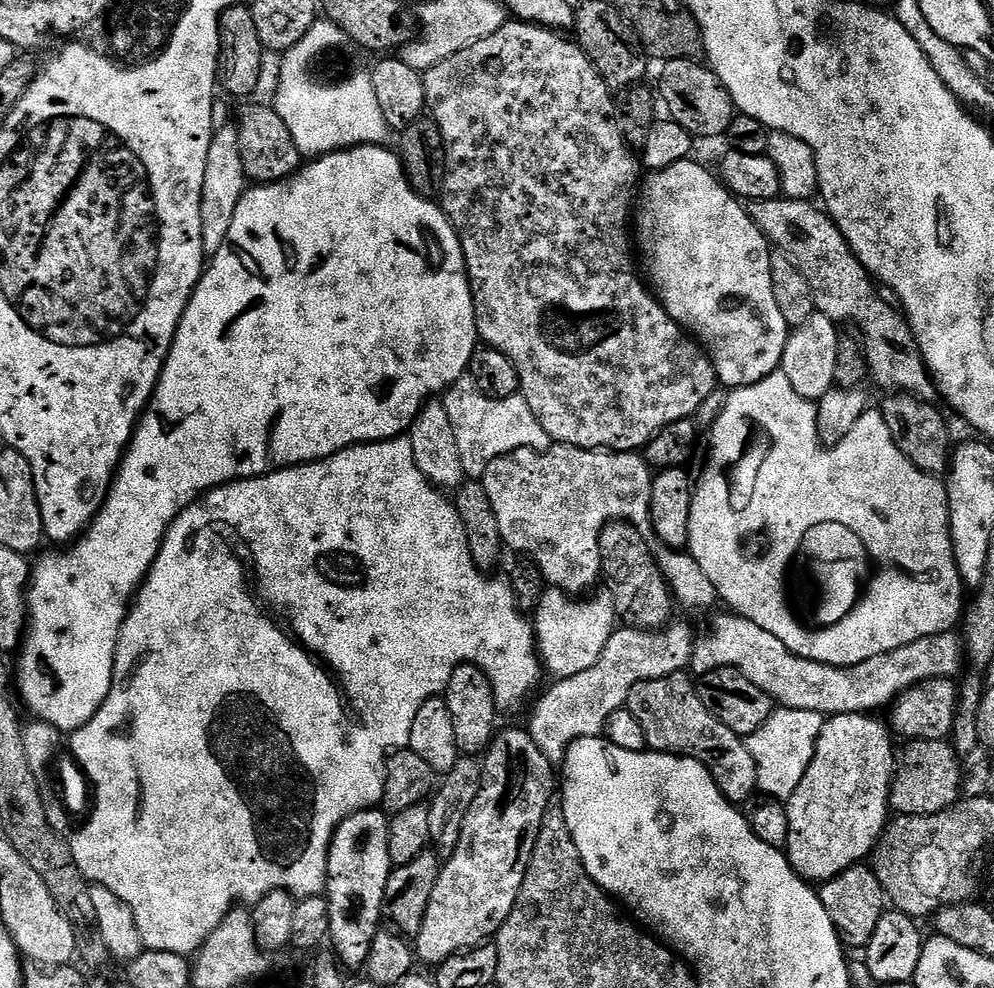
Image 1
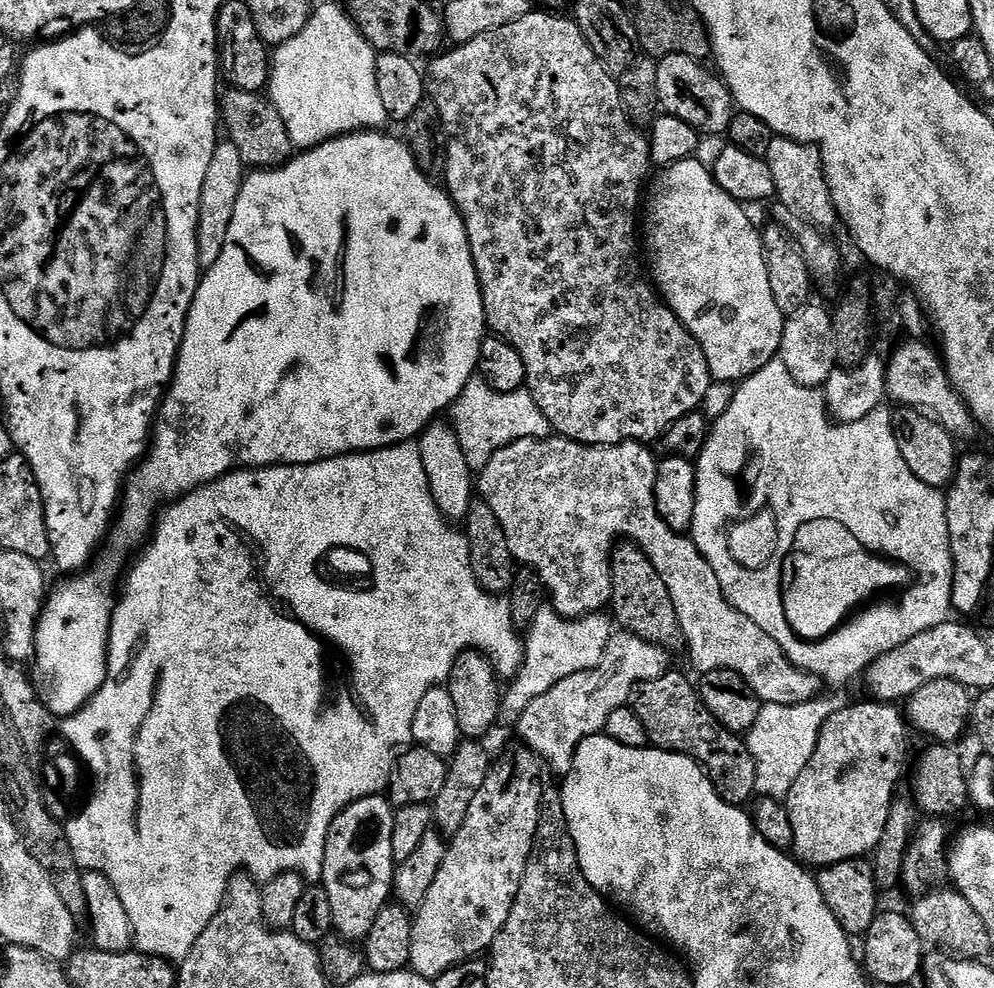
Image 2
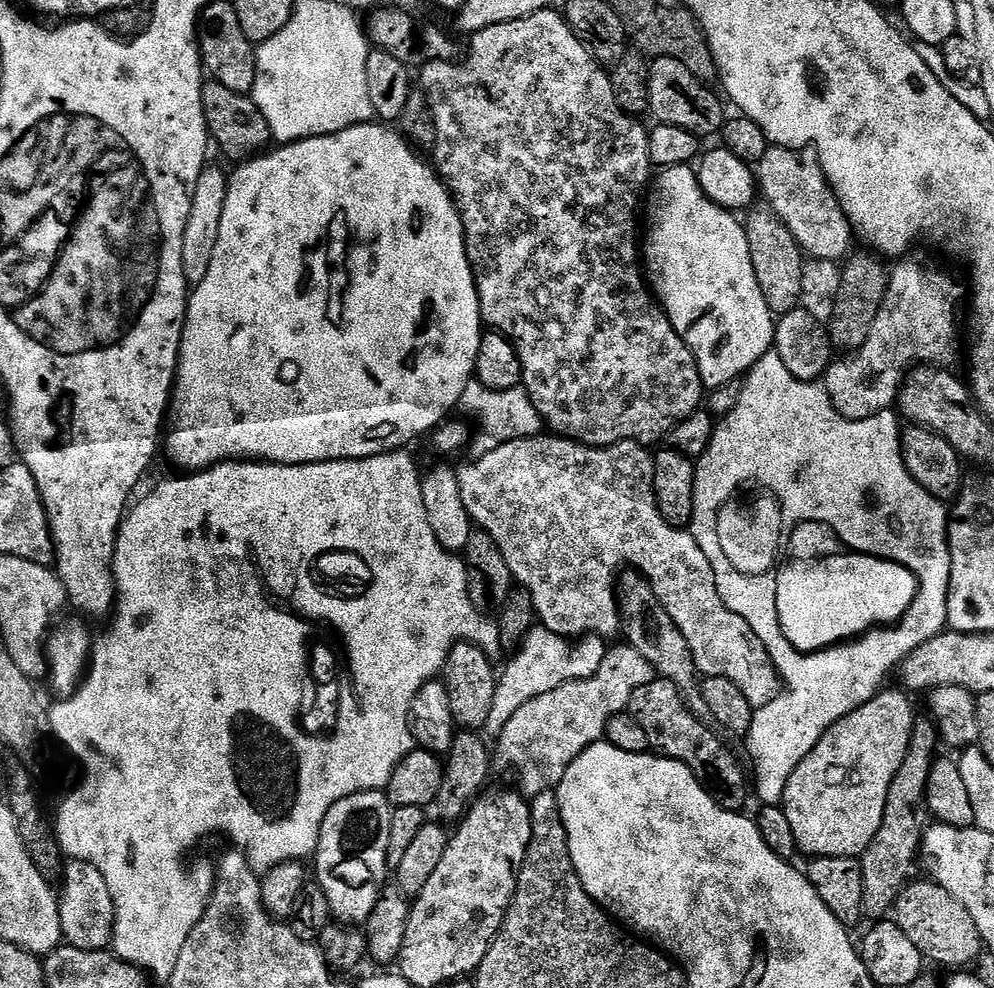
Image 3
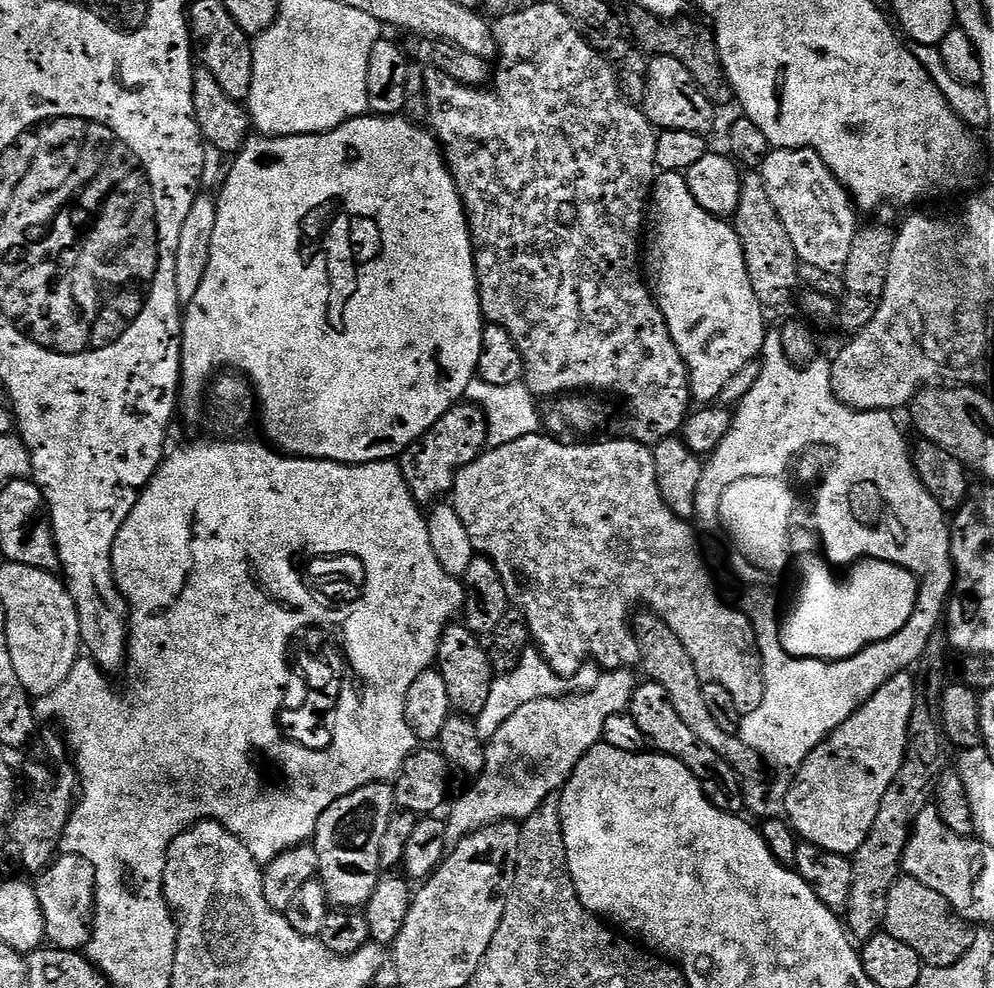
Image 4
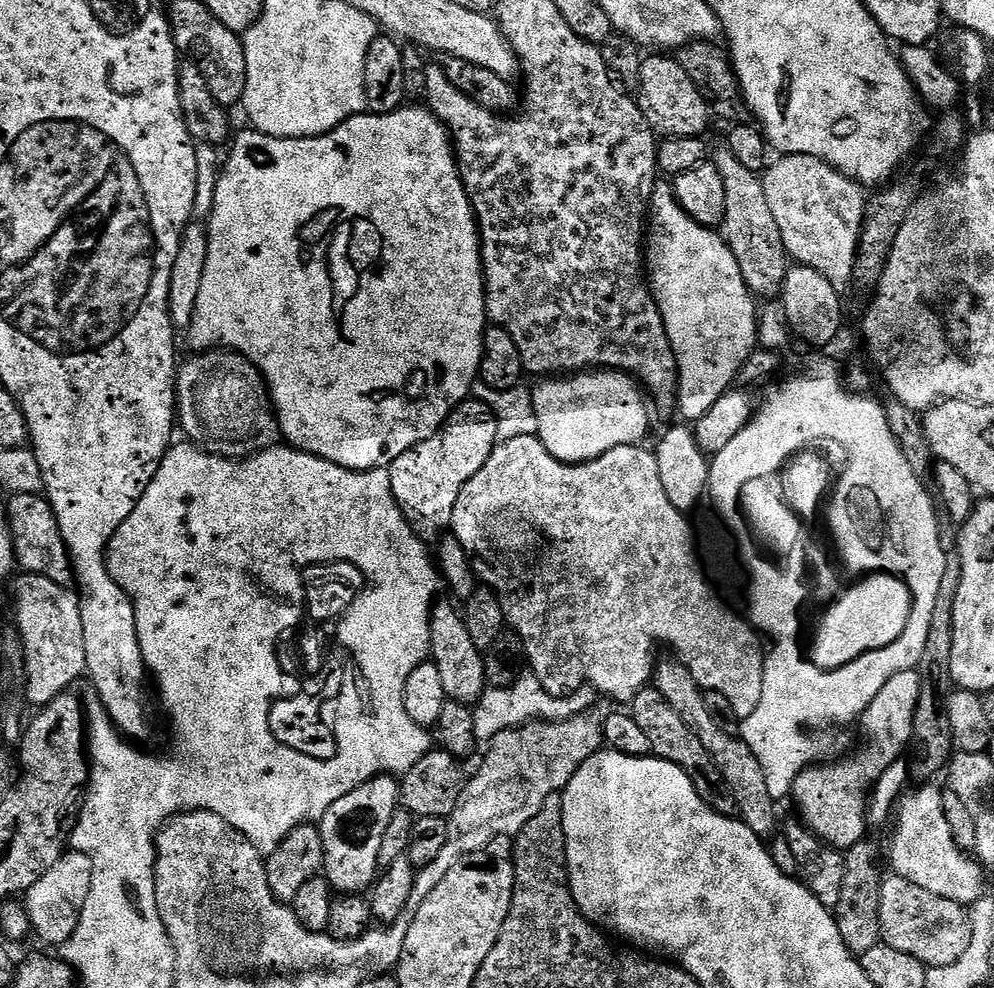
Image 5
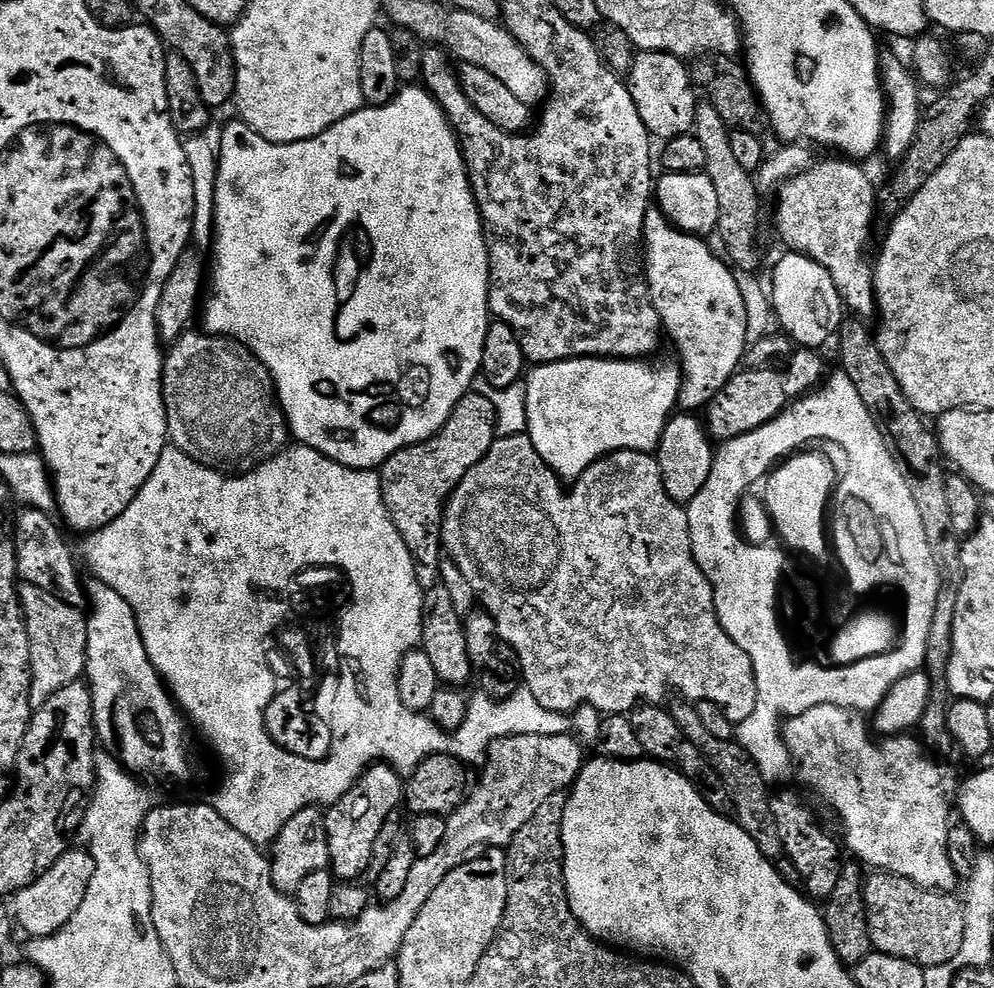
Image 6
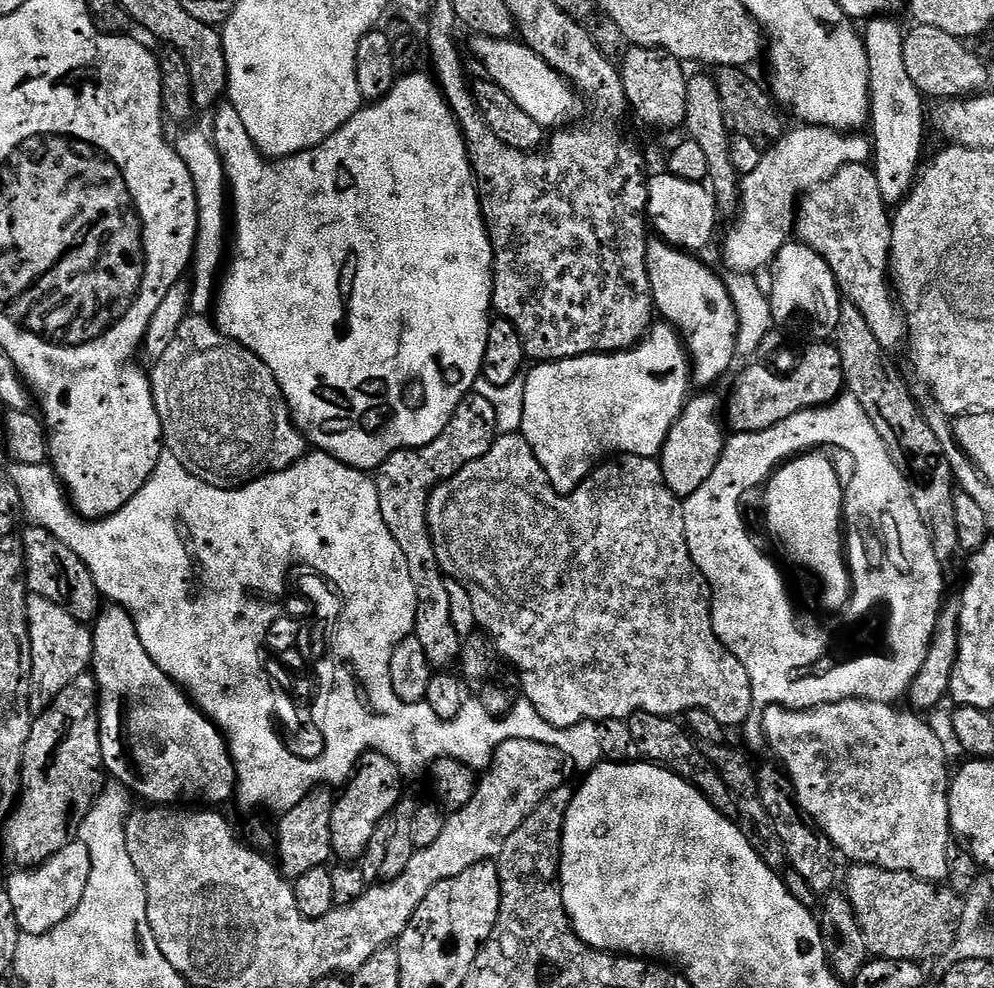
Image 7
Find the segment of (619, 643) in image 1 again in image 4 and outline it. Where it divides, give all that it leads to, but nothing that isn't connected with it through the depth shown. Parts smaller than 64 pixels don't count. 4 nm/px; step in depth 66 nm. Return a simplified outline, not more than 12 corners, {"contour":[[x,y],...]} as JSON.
{"contour":[[638,677],[519,707],[448,821],[527,820],[628,712]]}

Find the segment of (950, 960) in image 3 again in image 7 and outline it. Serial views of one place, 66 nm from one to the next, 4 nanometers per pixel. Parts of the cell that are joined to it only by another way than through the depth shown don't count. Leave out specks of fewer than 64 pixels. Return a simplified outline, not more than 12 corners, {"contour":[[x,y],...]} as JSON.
{"contour":[[852,864],[842,888],[868,951],[925,962],[961,901],[911,872]]}

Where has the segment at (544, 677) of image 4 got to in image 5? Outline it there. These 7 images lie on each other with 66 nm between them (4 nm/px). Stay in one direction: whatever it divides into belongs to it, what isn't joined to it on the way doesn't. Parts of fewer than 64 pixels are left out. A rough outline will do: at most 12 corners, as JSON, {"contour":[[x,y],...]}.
{"contour":[[531,672],[485,689],[473,707],[477,741],[529,720],[581,716],[600,695],[586,683],[555,700]]}

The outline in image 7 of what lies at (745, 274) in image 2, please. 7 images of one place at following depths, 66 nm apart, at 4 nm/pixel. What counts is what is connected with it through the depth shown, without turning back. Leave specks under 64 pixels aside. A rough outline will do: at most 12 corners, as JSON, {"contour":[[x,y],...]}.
{"contour":[[648,242],[657,313],[711,389],[737,359],[740,319],[695,255]]}

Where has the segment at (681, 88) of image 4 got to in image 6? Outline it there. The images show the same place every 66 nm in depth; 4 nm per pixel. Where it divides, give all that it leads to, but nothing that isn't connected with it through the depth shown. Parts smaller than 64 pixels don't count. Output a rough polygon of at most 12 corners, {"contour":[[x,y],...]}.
{"contour":[[640,52],[626,77],[638,118],[667,142],[696,127],[689,65]]}

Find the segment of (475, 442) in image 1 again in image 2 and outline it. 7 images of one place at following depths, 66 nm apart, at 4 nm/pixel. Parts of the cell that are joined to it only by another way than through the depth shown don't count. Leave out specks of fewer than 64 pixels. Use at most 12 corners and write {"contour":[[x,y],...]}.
{"contour":[[473,378],[450,426],[468,467],[552,432],[527,390],[498,394]]}

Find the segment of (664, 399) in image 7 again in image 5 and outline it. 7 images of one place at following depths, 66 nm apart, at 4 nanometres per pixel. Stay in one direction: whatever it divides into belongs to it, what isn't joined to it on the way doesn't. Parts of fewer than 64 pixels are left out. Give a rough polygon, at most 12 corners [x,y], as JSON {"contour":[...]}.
{"contour":[[628,373],[544,378],[542,446],[567,464],[645,443],[649,401]]}

